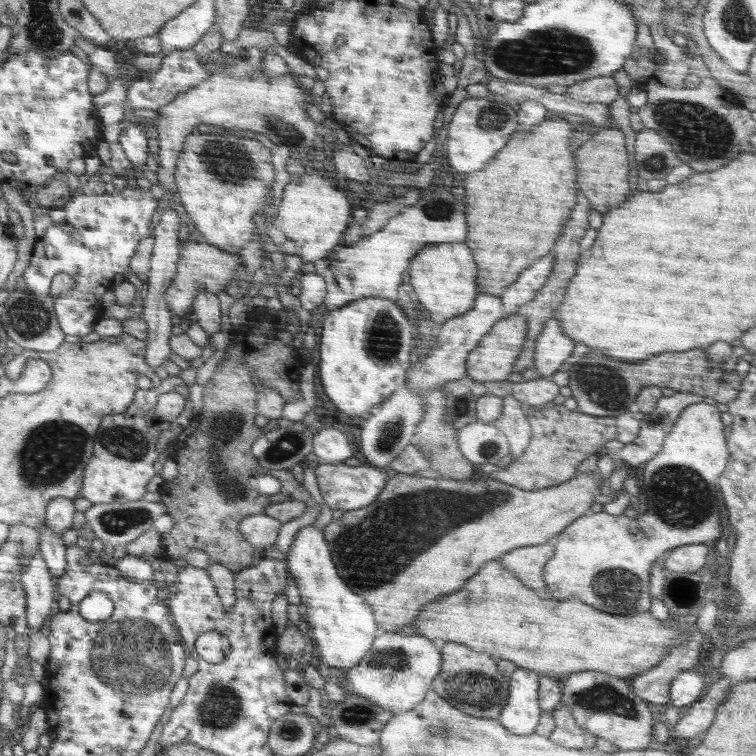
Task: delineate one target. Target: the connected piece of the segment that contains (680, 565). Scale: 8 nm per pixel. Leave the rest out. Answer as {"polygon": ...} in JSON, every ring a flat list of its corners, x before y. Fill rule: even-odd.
{"polygon":[[705,543,687,544,667,553,663,565,668,572,696,572,706,560,711,559,709,550,710,545]]}

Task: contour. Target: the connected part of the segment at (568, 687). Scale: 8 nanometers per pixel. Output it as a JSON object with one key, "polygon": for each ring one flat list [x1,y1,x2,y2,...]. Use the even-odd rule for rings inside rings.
{"polygon":[[581,671,564,678,561,692,562,706,568,707,577,724,594,736,610,741,619,749,650,749,654,740,652,726,658,716,653,707,632,691,630,679,597,671]]}

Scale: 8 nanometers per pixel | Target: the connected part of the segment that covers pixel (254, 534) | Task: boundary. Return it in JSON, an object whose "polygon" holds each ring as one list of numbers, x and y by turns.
{"polygon":[[260,513,241,520,241,533,256,548,270,547,275,544,277,534,283,523,277,517]]}

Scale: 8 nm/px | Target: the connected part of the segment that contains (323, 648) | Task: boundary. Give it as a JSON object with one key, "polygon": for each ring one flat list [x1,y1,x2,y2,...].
{"polygon":[[313,525,301,528,285,559,300,591,301,602,306,606,307,621,316,648,316,661,348,671,360,667,373,648,380,625,372,607,346,584,337,571,323,529]]}

